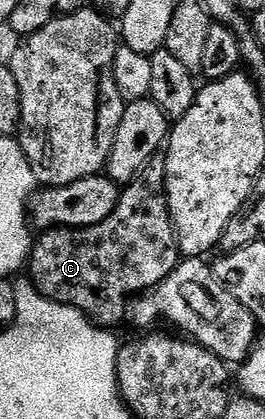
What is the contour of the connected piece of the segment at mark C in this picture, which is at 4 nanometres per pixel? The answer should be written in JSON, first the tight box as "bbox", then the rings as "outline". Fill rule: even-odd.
{"bbox":[29,153,181,328],"outline":[[[156,153],[147,166],[122,188],[119,204],[117,209],[113,209],[113,213],[109,213],[109,217],[105,217],[105,221],[101,221],[92,227],[53,227],[42,232],[43,235],[34,240],[31,249],[31,258],[29,260],[30,282],[35,284],[35,289],[40,291],[47,299],[52,299],[58,303],[69,305],[73,309],[77,309],[82,315],[87,316],[96,327],[114,328],[114,323],[124,322],[125,316],[129,311],[129,304],[136,297],[154,289],[161,281],[165,281],[165,277],[169,277],[169,273],[173,273],[173,269],[181,262],[179,253],[179,244],[175,241],[175,226],[171,223],[171,214],[169,213],[169,205],[167,204],[167,186],[165,186],[165,177],[167,176],[167,160],[162,154]]]}

